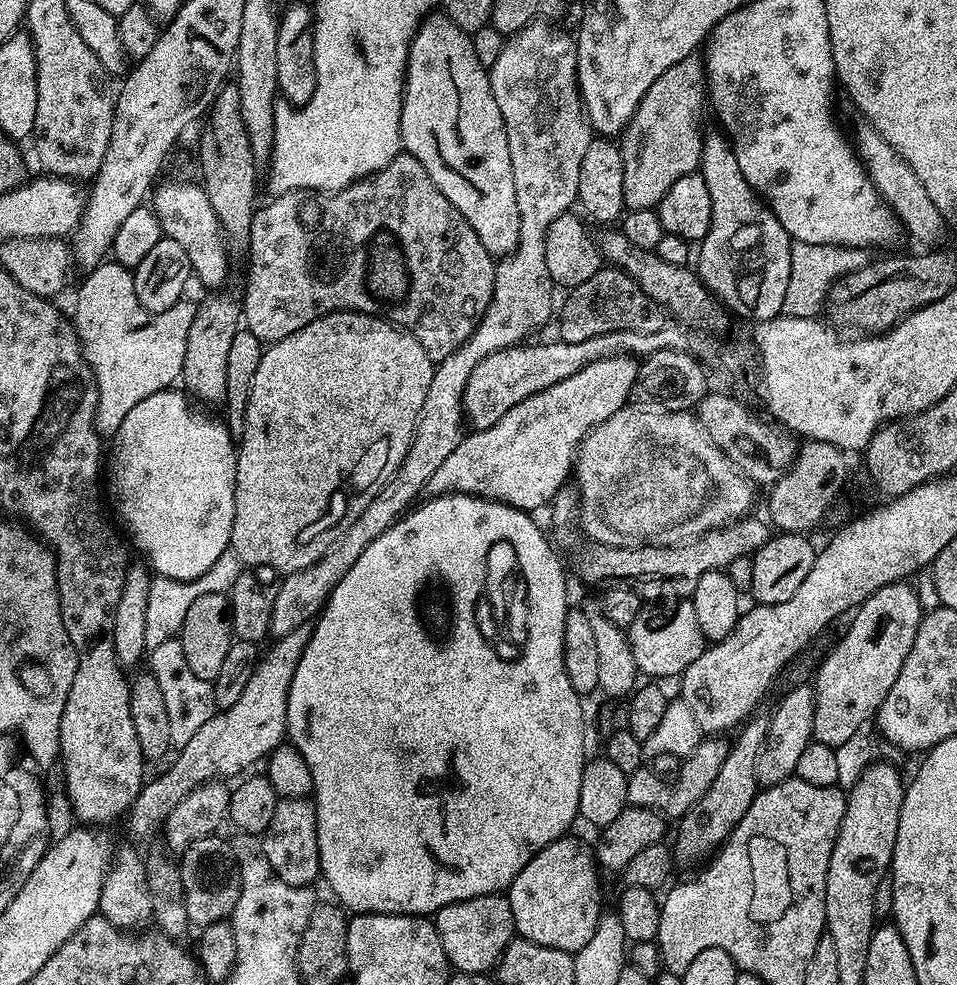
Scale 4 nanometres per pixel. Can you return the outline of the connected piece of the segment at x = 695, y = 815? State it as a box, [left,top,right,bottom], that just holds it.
[674,715,769,865]

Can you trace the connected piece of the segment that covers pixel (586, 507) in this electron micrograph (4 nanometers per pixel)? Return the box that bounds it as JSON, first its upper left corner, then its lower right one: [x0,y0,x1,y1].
[574,402,754,548]

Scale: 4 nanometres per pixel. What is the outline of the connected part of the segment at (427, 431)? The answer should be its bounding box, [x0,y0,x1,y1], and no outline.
[269,18,594,638]

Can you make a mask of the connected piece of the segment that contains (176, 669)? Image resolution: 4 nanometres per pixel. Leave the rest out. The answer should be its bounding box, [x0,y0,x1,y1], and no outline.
[146,637,217,749]

